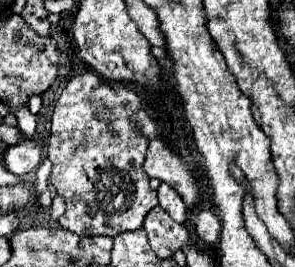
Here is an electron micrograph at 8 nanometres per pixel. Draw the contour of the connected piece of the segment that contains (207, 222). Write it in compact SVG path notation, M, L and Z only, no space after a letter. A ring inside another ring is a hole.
M199 211L195 229L199 239L203 239L205 243L215 243L221 235L221 221L211 211Z

